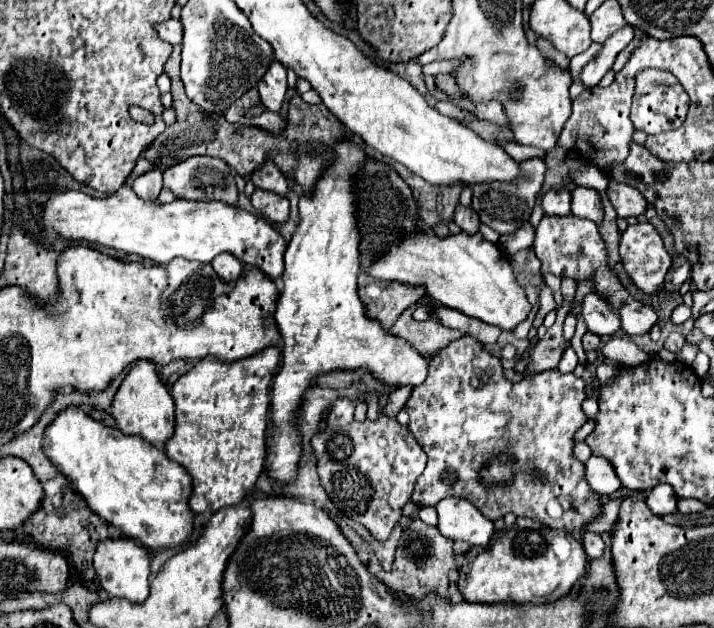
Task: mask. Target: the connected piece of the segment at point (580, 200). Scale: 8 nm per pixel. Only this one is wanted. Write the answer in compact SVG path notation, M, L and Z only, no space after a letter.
M576 186L570 194L572 194L572 214L574 216L582 216L582 218L594 220L596 224L602 222L604 210L602 210L600 196L598 196L598 192L594 188Z

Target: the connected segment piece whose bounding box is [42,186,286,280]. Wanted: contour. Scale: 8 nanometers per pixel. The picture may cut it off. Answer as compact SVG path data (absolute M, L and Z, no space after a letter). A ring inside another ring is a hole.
M122 186L108 198L92 198L84 192L60 192L42 206L42 212L44 228L56 230L66 240L124 250L158 264L166 264L178 256L208 264L218 254L230 252L240 262L260 268L270 280L280 278L284 272L284 236L262 216L226 202L180 198L170 204L160 200L146 202L140 200L130 186Z

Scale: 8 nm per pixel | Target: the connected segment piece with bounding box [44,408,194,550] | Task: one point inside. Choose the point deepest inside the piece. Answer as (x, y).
(133, 485)

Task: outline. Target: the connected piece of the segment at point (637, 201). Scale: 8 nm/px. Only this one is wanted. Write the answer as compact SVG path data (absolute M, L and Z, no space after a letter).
M610 180L606 194L620 218L638 218L646 212L646 204L648 204L646 198L630 184Z

